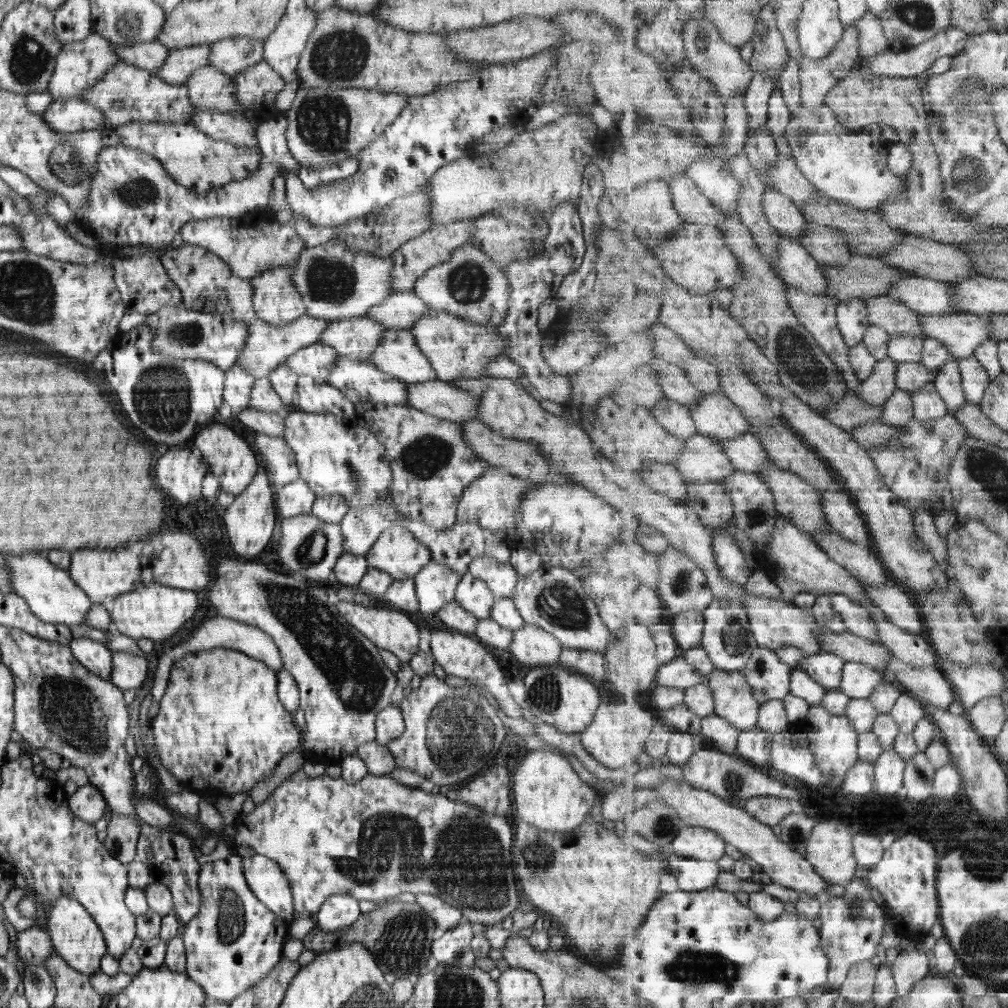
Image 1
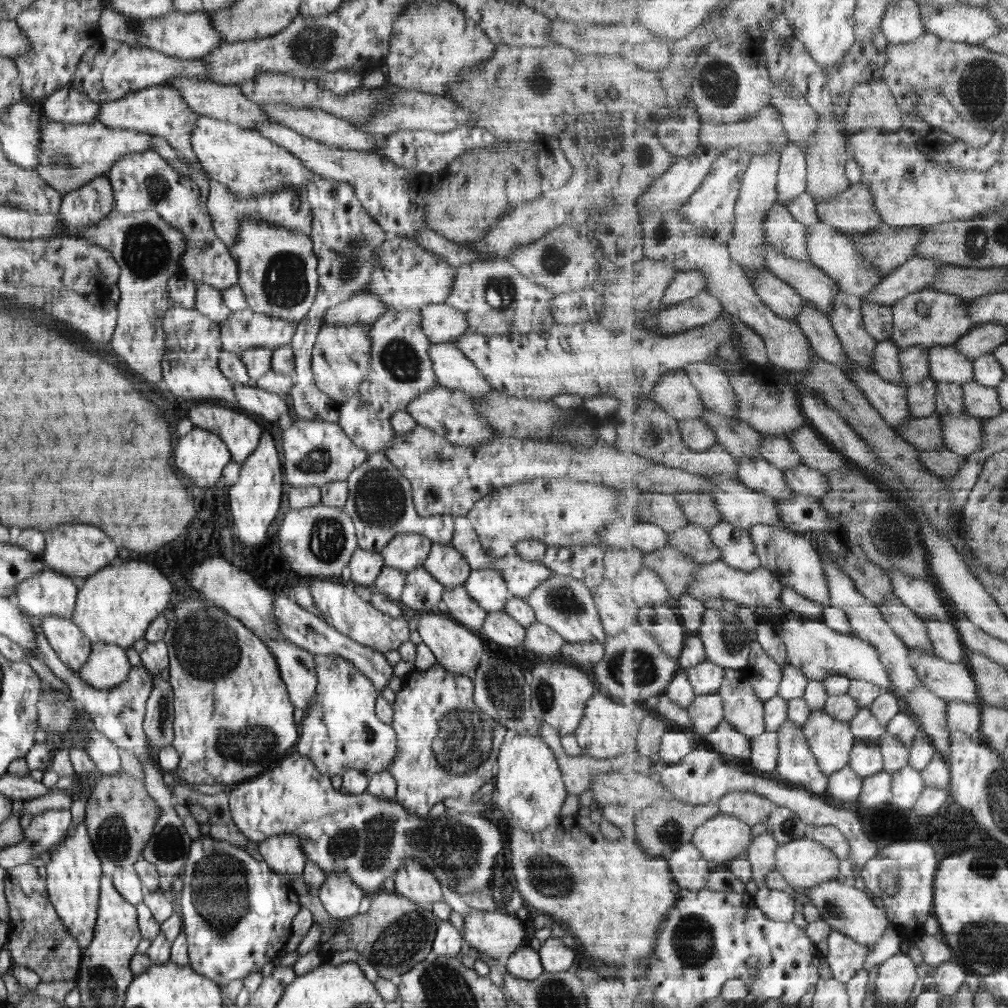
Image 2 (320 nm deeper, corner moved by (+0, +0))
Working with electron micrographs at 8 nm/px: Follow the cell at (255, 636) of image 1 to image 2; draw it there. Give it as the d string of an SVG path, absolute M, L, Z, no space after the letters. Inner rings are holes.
M282 637L278 640L264 638L262 642L266 644L276 660L290 702L294 707L306 712L317 687L314 655Z

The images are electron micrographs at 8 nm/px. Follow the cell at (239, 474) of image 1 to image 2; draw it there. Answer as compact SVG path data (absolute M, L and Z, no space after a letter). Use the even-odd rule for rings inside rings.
M197 401L188 418L194 427L217 434L226 443L232 460L241 464L257 449L264 431L245 413L216 402Z

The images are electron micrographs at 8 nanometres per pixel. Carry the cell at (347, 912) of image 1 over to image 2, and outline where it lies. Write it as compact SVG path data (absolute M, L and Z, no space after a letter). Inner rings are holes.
M330 876L317 884L315 893L323 907L334 918L354 918L358 915L363 890L346 876Z

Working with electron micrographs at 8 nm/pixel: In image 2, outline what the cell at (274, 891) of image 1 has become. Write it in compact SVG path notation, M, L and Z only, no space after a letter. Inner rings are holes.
M292 833L277 834L254 846L265 858L266 864L276 874L283 874L294 880L307 873L309 864L301 847L301 838Z

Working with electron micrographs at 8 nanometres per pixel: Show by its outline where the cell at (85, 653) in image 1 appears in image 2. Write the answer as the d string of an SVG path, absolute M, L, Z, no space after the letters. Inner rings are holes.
M58 615L41 617L41 629L58 659L68 669L79 674L80 668L88 662L92 654L92 642L88 637L72 622L72 619Z

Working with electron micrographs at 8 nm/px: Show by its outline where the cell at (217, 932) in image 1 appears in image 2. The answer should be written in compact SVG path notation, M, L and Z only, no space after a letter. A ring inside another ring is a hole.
M210 836L192 840L184 865L183 888L177 911L183 918L183 931L189 944L189 965L198 974L213 980L220 987L232 980L240 980L248 973L262 970L266 962L273 962L292 938L294 916L301 907L299 895L291 884L284 883L264 861L252 857L253 845L232 844Z

